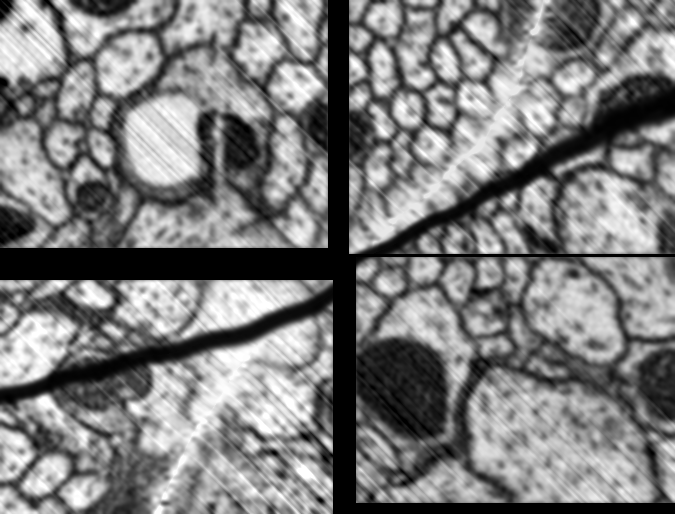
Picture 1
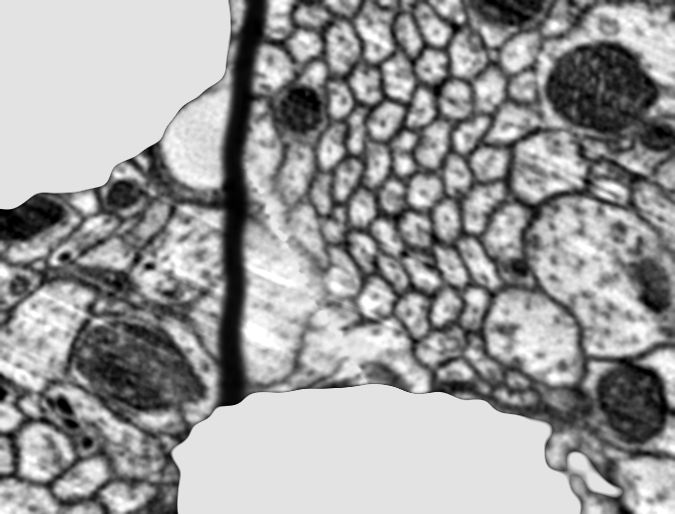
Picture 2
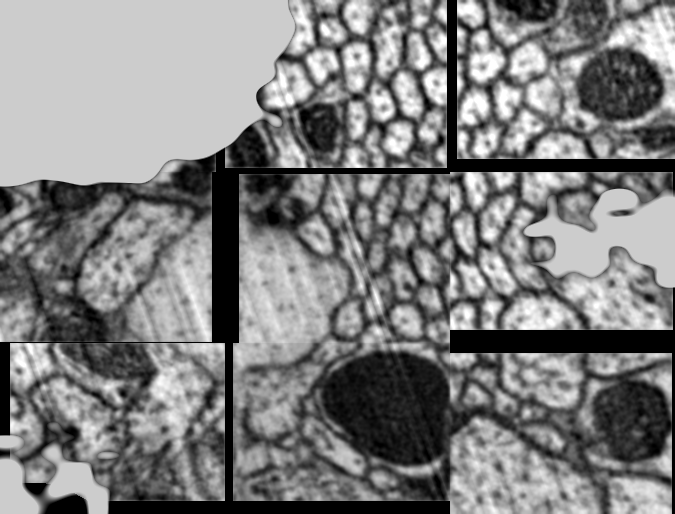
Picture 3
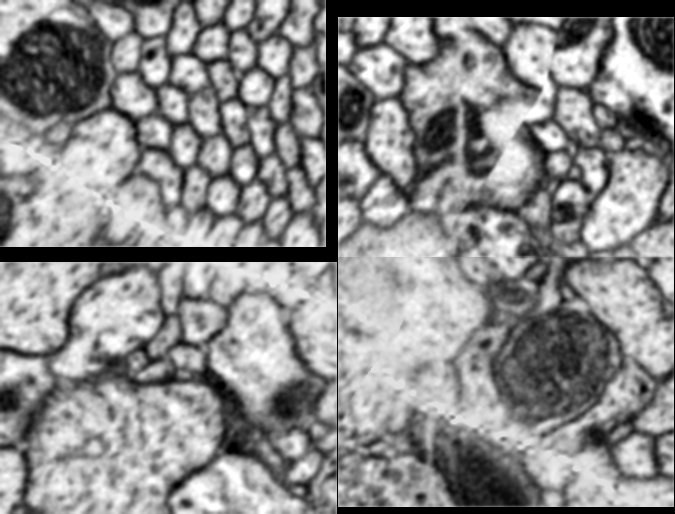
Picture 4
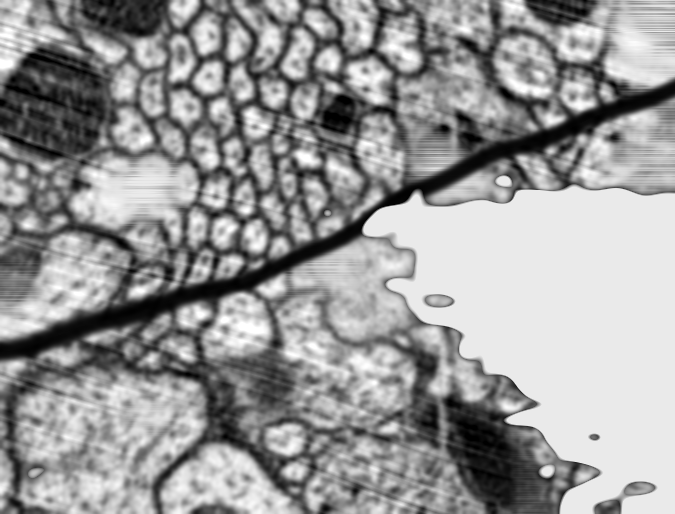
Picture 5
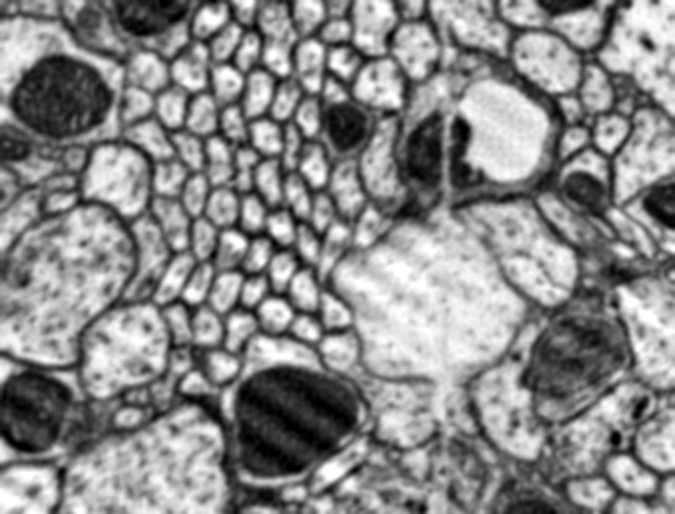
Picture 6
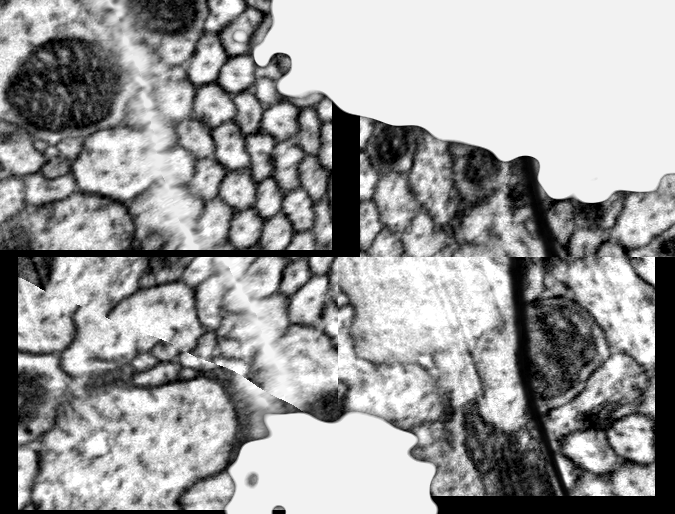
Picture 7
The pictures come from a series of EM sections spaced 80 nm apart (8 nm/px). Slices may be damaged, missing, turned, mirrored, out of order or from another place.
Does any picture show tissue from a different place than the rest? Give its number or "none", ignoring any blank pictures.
none

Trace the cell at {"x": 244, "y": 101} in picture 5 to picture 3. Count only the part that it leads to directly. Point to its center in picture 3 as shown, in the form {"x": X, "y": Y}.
{"x": 406, "y": 85}

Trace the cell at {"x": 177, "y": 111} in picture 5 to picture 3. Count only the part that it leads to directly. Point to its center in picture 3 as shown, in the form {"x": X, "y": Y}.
{"x": 476, "y": 108}

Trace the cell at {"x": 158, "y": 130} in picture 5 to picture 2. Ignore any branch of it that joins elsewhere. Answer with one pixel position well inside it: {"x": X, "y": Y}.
{"x": 467, "y": 138}

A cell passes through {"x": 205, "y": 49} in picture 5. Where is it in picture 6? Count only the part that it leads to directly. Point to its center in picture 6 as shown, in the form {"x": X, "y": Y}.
{"x": 220, "y": 47}

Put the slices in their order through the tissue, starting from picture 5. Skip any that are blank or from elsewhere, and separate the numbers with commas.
5, 4, 7, 1, 2, 6, 3

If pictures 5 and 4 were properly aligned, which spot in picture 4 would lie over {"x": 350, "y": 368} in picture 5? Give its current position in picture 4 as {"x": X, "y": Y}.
{"x": 356, "y": 357}

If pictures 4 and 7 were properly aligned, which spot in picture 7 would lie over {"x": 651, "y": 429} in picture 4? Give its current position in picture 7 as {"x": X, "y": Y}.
{"x": 641, "y": 412}

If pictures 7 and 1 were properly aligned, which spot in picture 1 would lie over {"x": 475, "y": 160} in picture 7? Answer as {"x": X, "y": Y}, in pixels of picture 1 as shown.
{"x": 247, "y": 139}

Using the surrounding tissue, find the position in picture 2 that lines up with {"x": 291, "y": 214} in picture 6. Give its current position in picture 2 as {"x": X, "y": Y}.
{"x": 349, "y": 203}

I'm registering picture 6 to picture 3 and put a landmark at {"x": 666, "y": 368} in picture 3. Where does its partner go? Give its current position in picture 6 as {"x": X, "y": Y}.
{"x": 4, "y": 358}

